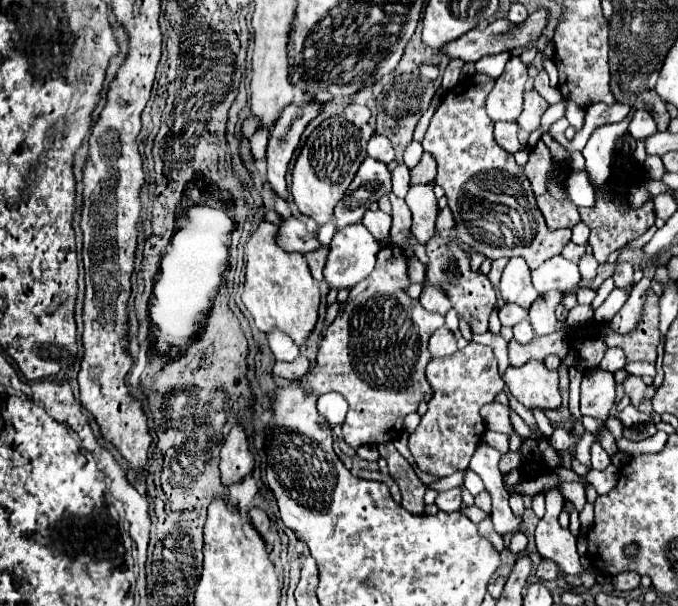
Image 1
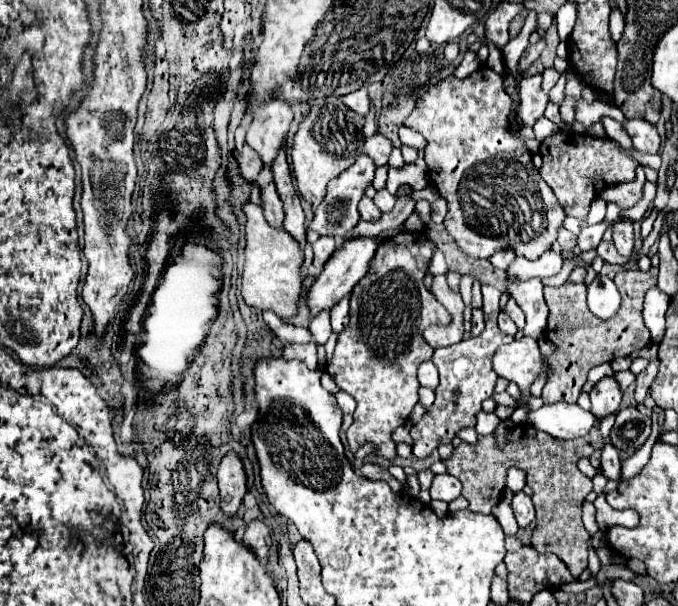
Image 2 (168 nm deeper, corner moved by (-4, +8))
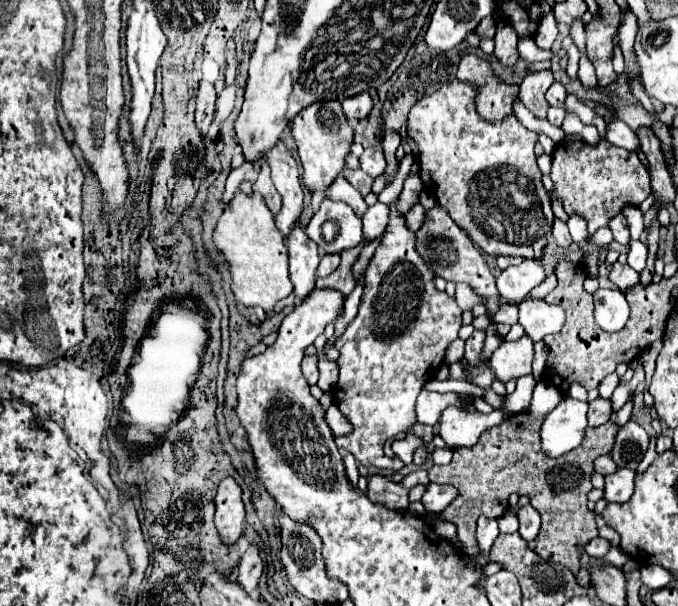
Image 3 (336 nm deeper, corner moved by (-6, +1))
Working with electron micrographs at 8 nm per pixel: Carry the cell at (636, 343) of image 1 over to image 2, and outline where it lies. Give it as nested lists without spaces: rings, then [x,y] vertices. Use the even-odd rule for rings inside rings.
[[[659,269],[651,271],[621,271],[617,275],[617,287],[623,295],[623,305],[615,317],[601,321],[589,309],[585,301],[587,287],[585,283],[563,283],[561,287],[545,287],[545,301],[549,305],[549,325],[547,339],[555,345],[555,351],[549,355],[549,379],[543,387],[541,399],[545,403],[575,403],[581,387],[587,383],[587,373],[601,363],[611,363],[613,357],[629,357],[633,351],[643,349],[651,341],[651,333],[643,323],[643,297],[657,285]]]

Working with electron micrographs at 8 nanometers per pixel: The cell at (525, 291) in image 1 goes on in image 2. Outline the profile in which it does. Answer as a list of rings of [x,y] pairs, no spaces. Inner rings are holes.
[[[529,279],[525,283],[509,287],[509,291],[527,317],[527,323],[523,327],[525,335],[541,339],[545,335],[547,317],[549,317],[547,303],[543,299],[543,283],[539,279]]]

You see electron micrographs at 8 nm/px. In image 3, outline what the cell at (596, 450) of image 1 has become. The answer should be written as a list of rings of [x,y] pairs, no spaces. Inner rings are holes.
[[[617,468],[613,474],[605,476],[605,500],[607,502],[627,502],[633,494],[633,470]]]

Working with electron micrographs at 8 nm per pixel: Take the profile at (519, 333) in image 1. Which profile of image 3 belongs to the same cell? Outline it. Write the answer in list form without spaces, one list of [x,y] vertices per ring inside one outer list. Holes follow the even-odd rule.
[[[503,304],[501,308],[499,308],[499,312],[493,316],[493,320],[497,322],[499,320],[499,324],[509,324],[509,326],[513,326],[513,324],[517,324],[517,306],[511,306],[511,304]]]

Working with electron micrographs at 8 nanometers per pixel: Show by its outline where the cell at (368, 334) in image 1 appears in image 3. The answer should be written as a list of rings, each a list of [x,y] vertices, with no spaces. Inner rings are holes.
[[[395,202],[389,204],[391,220],[383,236],[381,246],[377,246],[367,270],[365,270],[365,290],[359,304],[357,318],[349,324],[345,334],[337,338],[335,348],[339,350],[339,382],[333,388],[337,408],[353,424],[353,434],[337,438],[337,446],[351,452],[355,460],[363,466],[401,470],[403,462],[399,458],[389,458],[383,452],[383,444],[399,432],[407,432],[409,426],[417,422],[415,400],[423,384],[431,380],[445,358],[447,346],[457,338],[461,328],[461,310],[451,296],[439,292],[433,284],[433,270],[423,262],[423,256],[415,250],[415,234],[403,224],[403,218],[395,212]]]

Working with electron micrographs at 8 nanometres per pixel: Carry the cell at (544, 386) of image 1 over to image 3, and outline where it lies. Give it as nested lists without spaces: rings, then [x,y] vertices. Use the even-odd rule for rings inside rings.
[[[523,336],[517,342],[503,342],[499,350],[489,360],[489,366],[493,368],[497,380],[509,382],[517,380],[521,376],[531,374],[531,362],[533,362],[533,342],[529,336]]]

